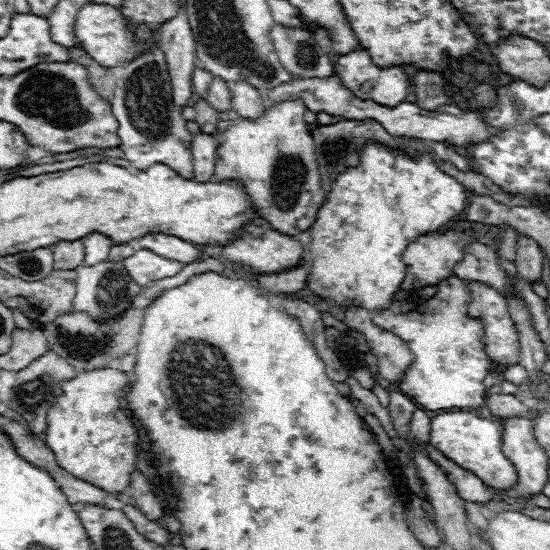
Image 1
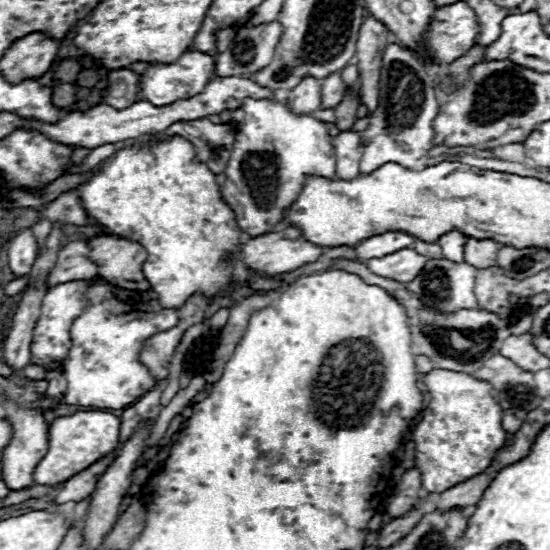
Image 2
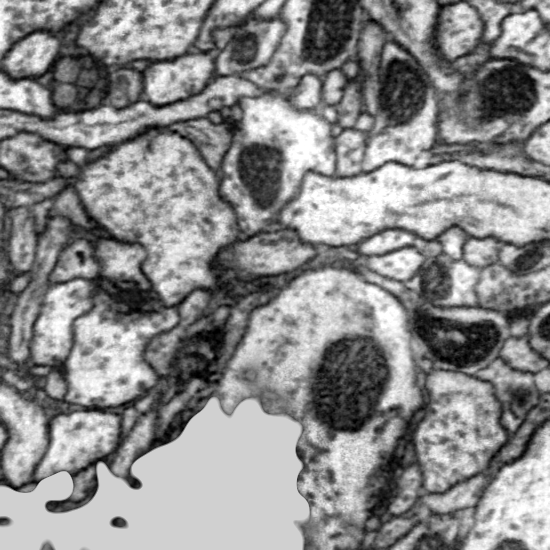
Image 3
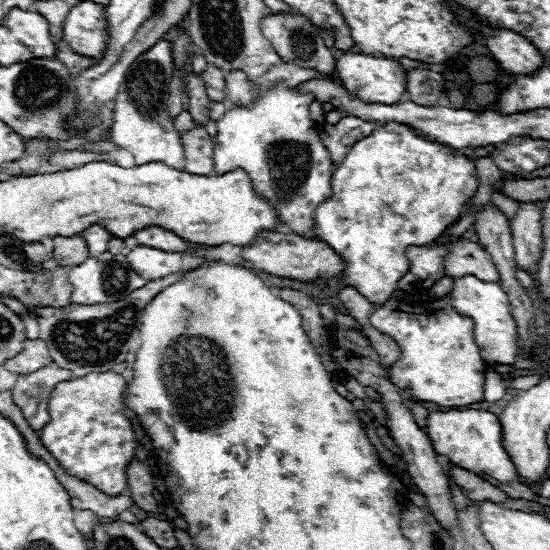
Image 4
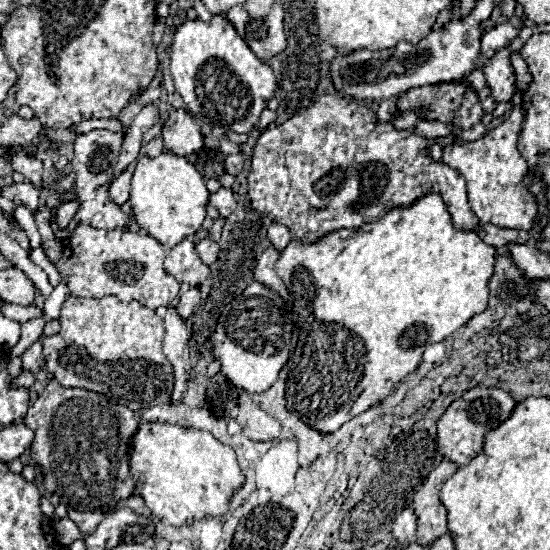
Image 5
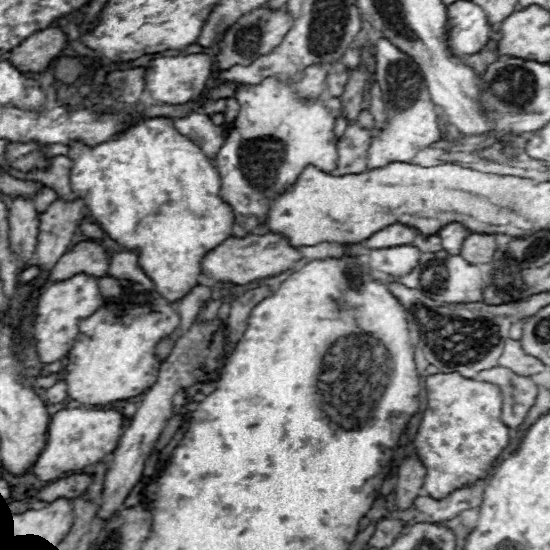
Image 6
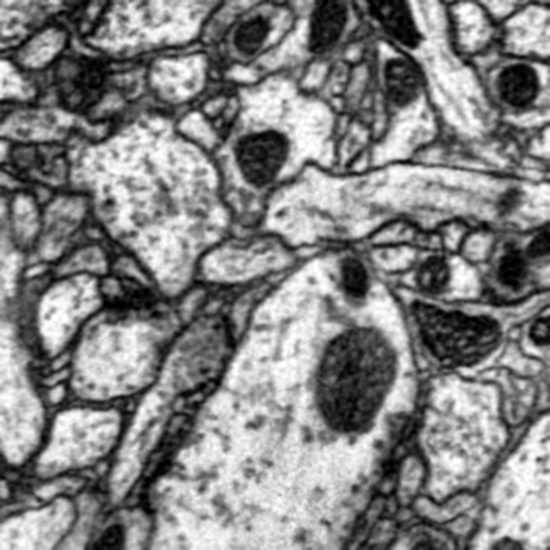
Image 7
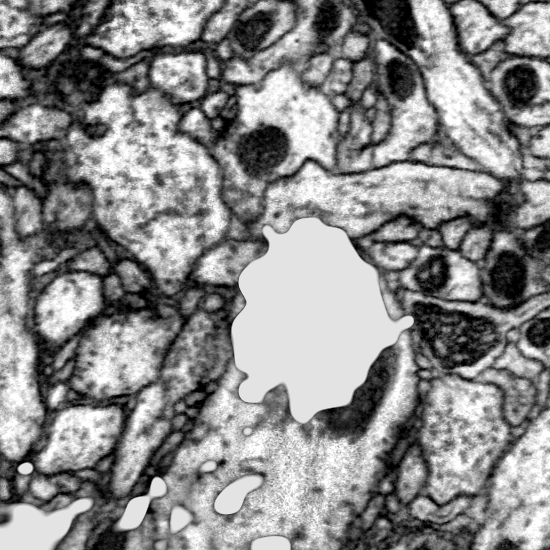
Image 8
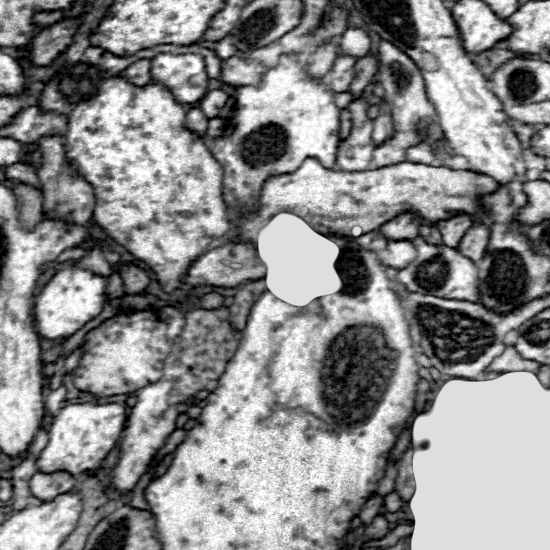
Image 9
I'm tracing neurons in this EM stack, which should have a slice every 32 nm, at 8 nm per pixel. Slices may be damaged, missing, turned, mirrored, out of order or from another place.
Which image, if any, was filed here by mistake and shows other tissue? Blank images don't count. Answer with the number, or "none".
5

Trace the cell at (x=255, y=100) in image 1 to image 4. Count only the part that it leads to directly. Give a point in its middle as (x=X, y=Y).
(x=239, y=91)

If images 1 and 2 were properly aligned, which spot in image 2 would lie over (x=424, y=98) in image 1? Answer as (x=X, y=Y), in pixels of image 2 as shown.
(x=125, y=98)

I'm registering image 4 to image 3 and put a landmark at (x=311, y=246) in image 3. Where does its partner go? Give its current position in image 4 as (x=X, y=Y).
(x=238, y=246)

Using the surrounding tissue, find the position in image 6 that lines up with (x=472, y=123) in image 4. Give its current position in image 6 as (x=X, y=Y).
(x=77, y=123)

